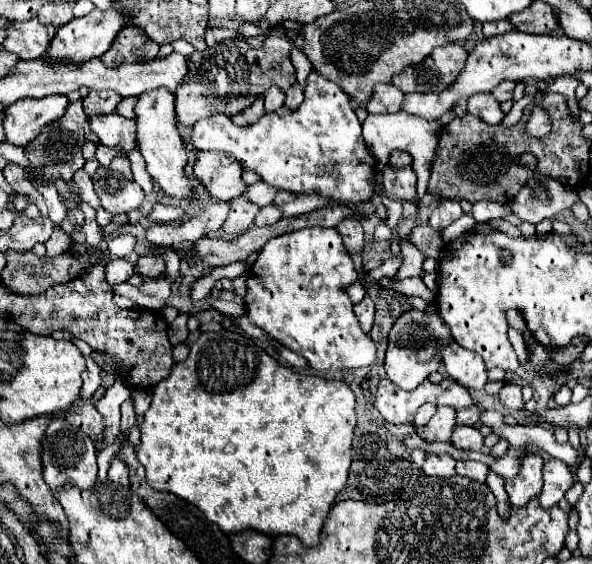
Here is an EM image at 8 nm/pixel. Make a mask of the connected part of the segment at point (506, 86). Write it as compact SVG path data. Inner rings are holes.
M501 81L501 85L497 85L497 89L493 89L491 93L495 95L495 99L499 103L503 103L503 101L509 101L513 97L513 89L515 89L513 81Z

